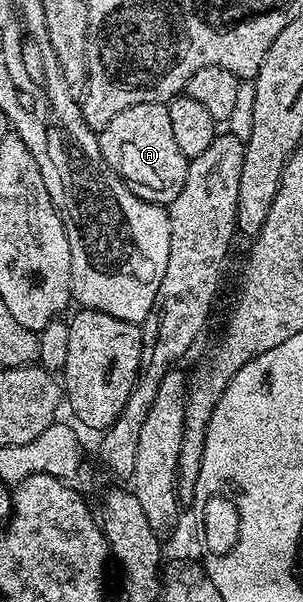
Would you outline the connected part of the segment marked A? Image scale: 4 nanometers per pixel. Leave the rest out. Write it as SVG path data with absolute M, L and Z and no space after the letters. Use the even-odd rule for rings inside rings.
M135 104L122 114L114 114L106 126L99 129L100 153L105 162L121 176L138 198L142 198L151 204L172 204L178 194L182 194L182 186L186 186L186 174L188 173L189 157L182 154L178 142L174 139L174 129L170 126L170 114L167 104Z

